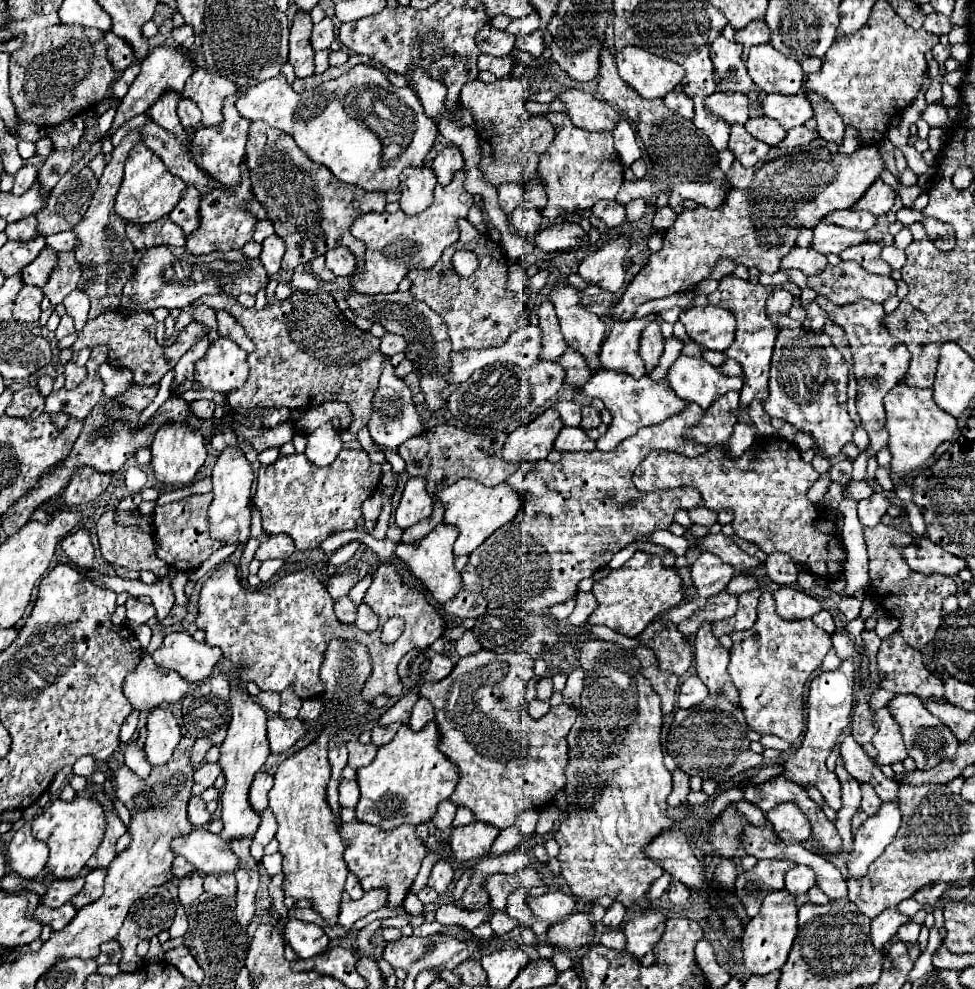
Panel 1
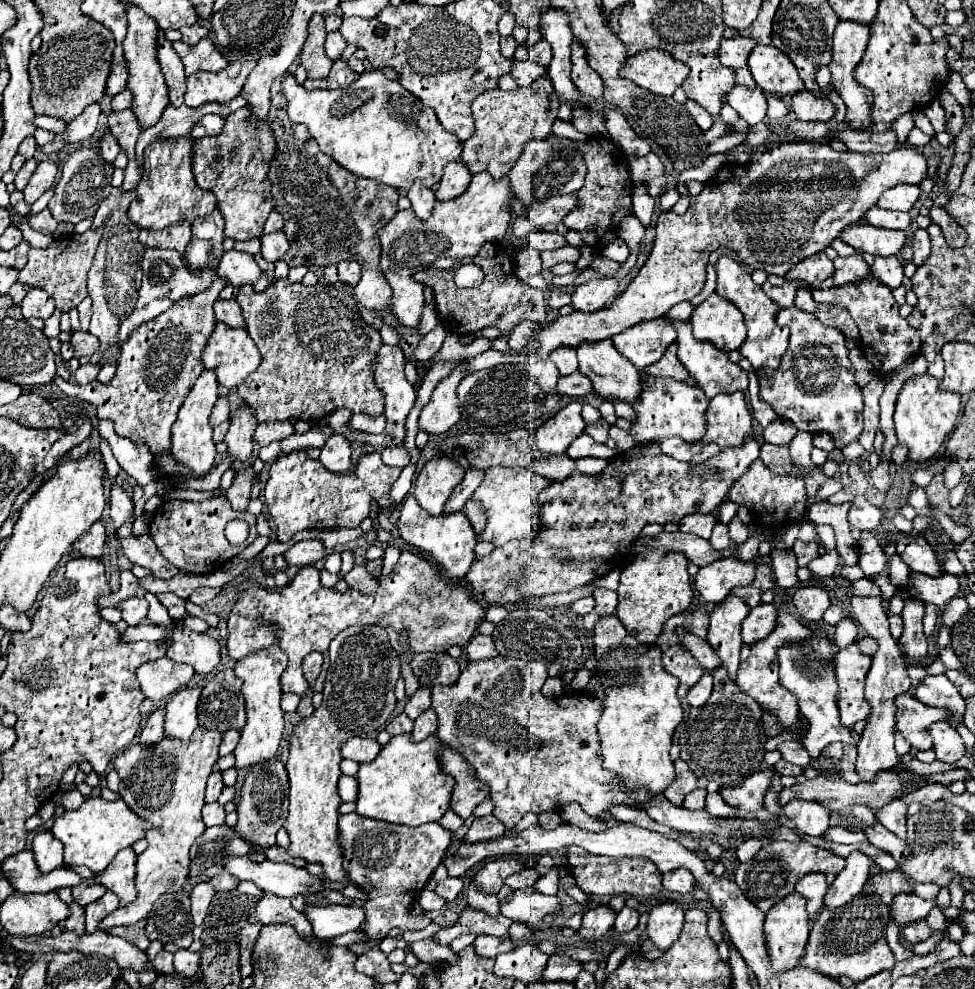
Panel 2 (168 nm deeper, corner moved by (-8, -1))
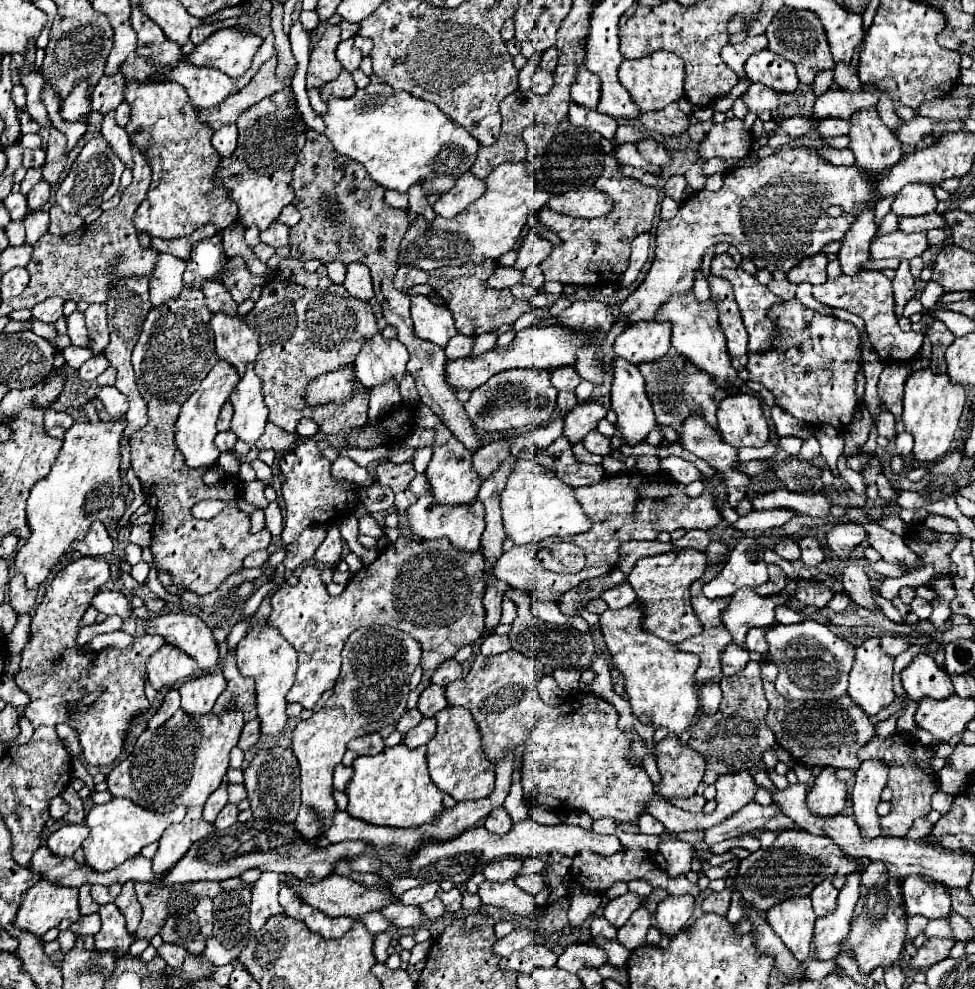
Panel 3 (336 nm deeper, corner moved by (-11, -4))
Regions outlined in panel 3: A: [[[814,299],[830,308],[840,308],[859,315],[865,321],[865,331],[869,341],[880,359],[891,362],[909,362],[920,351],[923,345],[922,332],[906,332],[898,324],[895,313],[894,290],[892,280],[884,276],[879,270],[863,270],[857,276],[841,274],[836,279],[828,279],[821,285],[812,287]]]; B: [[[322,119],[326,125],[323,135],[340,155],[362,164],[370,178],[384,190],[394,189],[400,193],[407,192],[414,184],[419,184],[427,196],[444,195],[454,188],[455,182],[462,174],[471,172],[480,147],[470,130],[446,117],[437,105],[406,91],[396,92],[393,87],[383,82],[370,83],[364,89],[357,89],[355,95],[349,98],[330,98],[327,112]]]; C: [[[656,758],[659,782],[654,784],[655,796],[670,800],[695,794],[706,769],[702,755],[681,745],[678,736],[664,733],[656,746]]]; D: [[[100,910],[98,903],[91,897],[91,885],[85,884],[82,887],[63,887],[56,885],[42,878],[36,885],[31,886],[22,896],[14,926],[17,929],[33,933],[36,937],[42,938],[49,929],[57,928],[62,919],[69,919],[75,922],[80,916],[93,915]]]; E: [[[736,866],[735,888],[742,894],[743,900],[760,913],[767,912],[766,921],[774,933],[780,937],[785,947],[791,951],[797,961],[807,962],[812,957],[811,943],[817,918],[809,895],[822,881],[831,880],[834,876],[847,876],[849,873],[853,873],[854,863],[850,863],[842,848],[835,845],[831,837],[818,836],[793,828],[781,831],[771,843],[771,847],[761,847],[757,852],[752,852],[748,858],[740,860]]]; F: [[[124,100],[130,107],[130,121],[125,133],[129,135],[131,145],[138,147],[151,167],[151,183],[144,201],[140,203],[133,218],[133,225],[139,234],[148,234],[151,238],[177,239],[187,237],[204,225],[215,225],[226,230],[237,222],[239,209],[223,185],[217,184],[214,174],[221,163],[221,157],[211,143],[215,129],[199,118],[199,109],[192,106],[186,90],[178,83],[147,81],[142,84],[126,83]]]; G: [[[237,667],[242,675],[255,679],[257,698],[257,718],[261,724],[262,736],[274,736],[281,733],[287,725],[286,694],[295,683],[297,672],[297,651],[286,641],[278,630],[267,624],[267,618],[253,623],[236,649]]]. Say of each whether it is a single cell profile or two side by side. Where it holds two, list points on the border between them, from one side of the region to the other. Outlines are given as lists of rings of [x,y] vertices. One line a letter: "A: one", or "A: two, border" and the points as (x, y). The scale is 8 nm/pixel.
A: one
B: one
C: one
D: two, border (79, 888), (78, 907), (81, 915)
E: two, border (808, 896), (790, 896), (777, 902), (766, 911)
F: one
G: one

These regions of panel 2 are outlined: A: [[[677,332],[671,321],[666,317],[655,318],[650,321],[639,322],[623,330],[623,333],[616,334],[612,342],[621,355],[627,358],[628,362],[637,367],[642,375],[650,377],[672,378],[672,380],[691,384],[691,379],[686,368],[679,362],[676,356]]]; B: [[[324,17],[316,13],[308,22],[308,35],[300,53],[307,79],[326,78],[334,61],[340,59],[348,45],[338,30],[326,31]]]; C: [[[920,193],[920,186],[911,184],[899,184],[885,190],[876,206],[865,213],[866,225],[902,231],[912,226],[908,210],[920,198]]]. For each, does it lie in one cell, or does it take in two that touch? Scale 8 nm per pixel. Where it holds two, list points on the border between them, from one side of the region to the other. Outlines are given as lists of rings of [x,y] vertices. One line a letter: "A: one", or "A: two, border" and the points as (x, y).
A: two, border (675, 341), (665, 348), (659, 359), (647, 365), (642, 371)
B: two, border (328, 32), (323, 42), (323, 49), (326, 55), (333, 61)
C: two, border (876, 206), (883, 209), (907, 212)

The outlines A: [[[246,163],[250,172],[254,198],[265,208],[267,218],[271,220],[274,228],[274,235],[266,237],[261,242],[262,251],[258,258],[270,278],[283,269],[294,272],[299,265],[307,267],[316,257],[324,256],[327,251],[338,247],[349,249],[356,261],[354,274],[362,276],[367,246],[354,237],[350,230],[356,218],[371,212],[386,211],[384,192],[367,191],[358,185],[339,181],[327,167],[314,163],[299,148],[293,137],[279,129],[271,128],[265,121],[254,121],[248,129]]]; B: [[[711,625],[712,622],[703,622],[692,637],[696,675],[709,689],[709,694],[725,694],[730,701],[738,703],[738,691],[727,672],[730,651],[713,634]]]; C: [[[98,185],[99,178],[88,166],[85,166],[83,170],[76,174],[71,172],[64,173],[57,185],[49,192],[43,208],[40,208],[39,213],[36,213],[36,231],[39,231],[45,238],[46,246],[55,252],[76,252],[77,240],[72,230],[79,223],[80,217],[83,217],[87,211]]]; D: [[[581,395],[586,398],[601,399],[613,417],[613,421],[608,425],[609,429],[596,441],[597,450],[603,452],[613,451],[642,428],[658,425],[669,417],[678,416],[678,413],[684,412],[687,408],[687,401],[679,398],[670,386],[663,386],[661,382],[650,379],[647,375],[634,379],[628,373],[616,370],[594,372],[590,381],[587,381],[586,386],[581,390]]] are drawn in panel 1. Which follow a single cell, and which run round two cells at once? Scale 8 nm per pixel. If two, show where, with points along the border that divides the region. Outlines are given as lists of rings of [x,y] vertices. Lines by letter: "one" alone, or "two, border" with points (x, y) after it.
A: two, border (274, 234), (283, 242), (284, 249), (280, 258), (280, 269)
B: one
C: two, border (71, 232), (66, 230), (44, 237)
D: one

